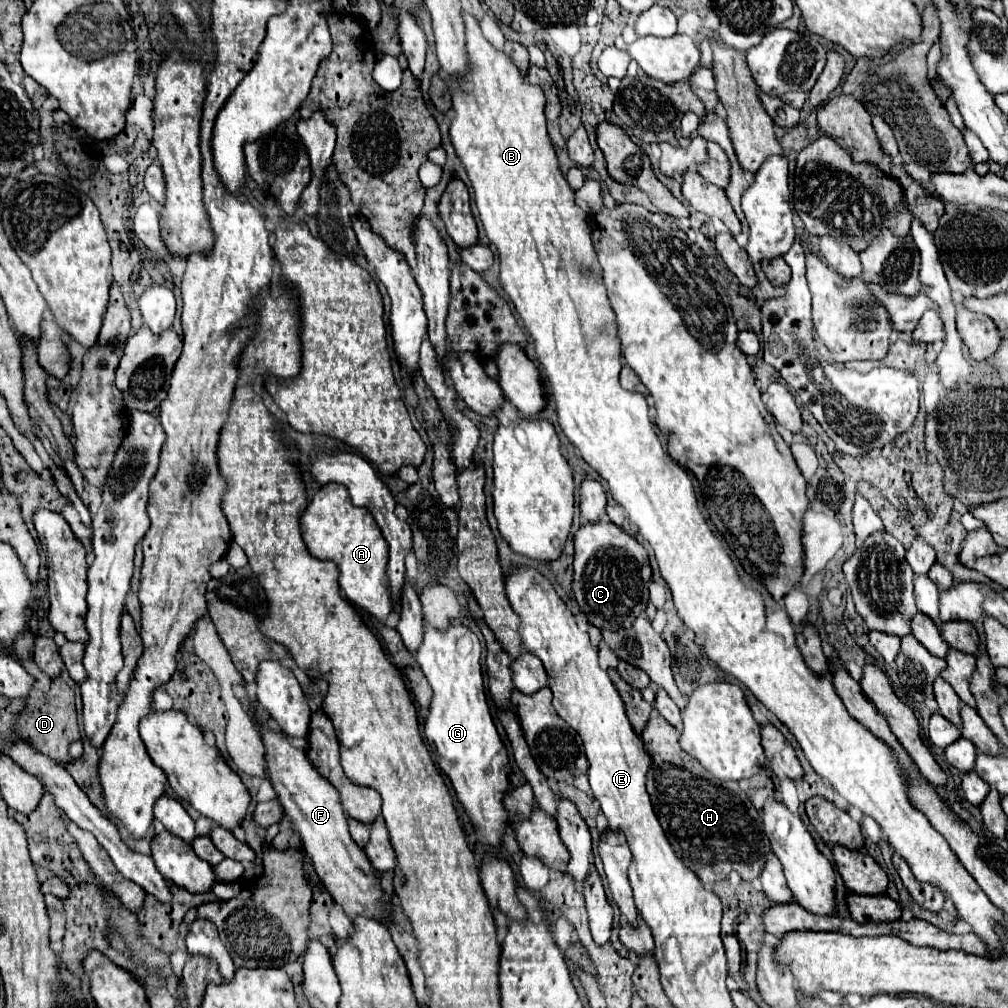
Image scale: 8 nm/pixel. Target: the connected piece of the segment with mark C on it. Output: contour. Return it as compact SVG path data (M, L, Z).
M585 479L581 483L579 495L581 517L591 523L583 525L575 533L575 561L573 561L575 599L591 625L607 631L627 629L631 627L635 617L639 617L645 611L649 601L651 565L647 551L637 539L631 539L621 527L601 521L607 499L599 481Z

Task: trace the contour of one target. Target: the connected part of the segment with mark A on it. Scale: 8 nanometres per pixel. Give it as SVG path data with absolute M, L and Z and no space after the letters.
M327 483L327 487L321 487L301 513L301 533L315 557L331 559L337 563L341 571L339 585L347 599L385 623L393 609L385 575L389 547L373 515L365 507L355 507L351 503L347 487L339 487L337 483Z

